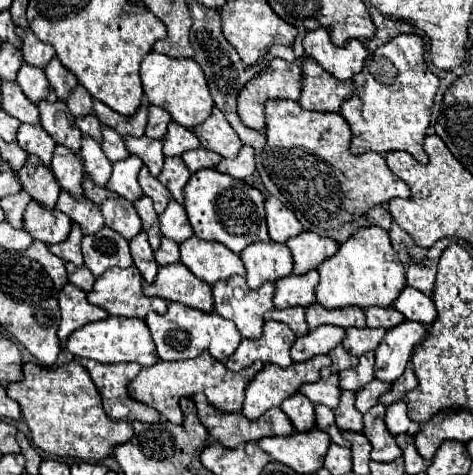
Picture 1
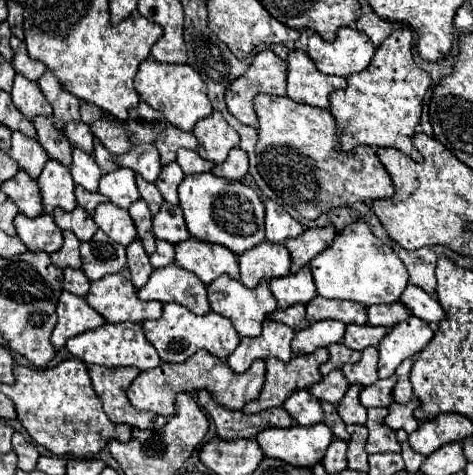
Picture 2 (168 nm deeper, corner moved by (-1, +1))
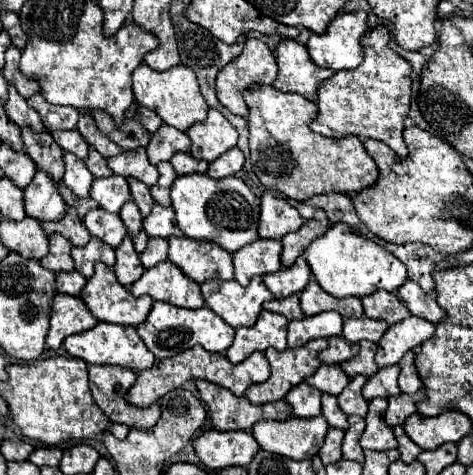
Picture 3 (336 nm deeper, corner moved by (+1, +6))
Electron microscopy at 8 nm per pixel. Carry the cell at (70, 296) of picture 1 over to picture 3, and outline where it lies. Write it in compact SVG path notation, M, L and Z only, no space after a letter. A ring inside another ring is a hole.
M56 294L52 302L52 316L50 316L50 332L46 336L48 348L58 348L66 336L78 334L82 330L90 330L98 324L80 296L66 296Z

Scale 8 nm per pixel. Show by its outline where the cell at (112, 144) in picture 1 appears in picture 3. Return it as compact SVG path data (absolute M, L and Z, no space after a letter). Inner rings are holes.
M90 148L90 156L88 156L86 164L88 164L90 172L92 172L96 178L100 178L100 176L110 176L110 174L112 174L110 168L106 166L106 158L104 158L96 148Z

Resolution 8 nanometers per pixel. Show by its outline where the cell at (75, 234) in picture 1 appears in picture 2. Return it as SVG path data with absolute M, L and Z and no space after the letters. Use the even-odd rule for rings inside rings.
M64 231L64 245L62 245L62 249L50 255L52 265L56 265L60 269L66 269L66 267L80 269L82 267L82 261L80 261L78 247L80 247L80 241L74 237L74 233Z

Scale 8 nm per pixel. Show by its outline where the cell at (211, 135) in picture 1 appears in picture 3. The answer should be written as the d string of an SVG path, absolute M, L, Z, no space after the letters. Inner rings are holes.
M212 108L208 112L208 118L190 126L186 134L192 140L190 154L206 162L214 162L222 152L234 148L238 140L238 132L234 132L234 126L218 110Z

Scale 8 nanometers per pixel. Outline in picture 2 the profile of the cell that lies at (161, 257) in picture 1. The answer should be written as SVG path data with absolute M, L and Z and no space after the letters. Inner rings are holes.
M156 241L156 251L150 255L150 265L154 269L160 269L160 267L166 267L174 263L174 245L168 243L168 241Z

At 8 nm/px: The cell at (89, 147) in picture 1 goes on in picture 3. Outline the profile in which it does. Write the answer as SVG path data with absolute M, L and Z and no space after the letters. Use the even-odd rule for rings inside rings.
M72 152L64 154L64 164L66 164L66 172L62 182L80 198L86 198L90 192L90 184L94 180L94 176L90 176L90 170L86 168L84 160L78 160L78 156L74 156Z

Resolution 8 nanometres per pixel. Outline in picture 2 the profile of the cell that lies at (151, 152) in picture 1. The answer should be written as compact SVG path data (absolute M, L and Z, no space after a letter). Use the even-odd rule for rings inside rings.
M152 143L150 145L136 145L128 153L116 157L114 161L116 161L116 165L132 169L134 173L142 175L148 183L154 183L160 175L160 169L162 169L158 149Z

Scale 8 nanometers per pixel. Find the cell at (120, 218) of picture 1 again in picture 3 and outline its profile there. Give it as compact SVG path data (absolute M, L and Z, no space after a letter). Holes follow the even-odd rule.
M92 208L86 216L84 216L84 224L88 228L88 232L92 236L98 236L100 240L104 240L106 244L110 246L118 246L124 236L128 234L126 232L126 226L122 224L122 218L118 214L112 214L112 212L106 212L102 208Z

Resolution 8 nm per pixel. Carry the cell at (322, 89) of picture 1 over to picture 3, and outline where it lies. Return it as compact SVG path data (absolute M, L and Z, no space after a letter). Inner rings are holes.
M282 38L274 50L274 56L278 62L278 78L274 80L274 88L302 94L310 102L318 100L318 86L334 76L332 70L318 68L308 56L308 50L296 40Z

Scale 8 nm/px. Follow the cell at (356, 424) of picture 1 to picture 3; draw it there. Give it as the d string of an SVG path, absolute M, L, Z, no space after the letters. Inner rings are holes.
M354 376L350 378L350 384L344 388L344 392L338 396L338 406L342 408L342 412L346 416L350 414L358 414L358 416L366 416L368 410L368 402L362 398L362 386L366 384L364 376Z

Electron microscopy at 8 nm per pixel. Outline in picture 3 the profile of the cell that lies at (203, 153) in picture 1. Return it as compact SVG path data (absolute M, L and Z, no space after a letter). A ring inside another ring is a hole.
M178 152L172 160L172 166L178 174L194 174L194 172L206 172L208 162L206 160L198 160L194 156L190 156L188 152Z

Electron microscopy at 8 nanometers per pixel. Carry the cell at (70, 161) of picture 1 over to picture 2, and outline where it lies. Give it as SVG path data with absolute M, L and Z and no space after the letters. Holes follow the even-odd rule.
M48 161L42 175L38 177L38 187L44 213L52 215L54 209L64 209L64 211L76 209L74 181L68 173L68 167L56 165L56 161Z

